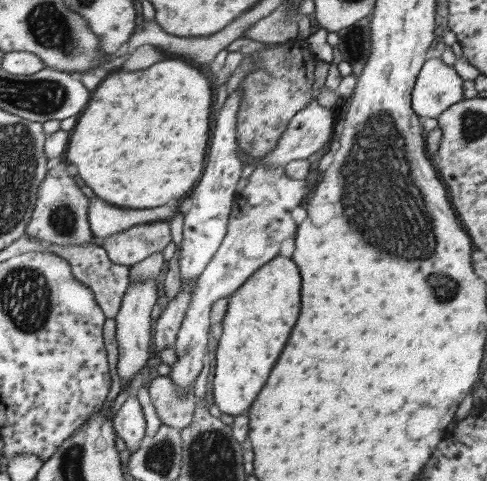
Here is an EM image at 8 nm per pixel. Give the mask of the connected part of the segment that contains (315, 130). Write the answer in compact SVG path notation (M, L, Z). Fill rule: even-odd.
M312 98L298 114L292 117L288 128L282 133L273 151L269 152L268 156L263 159L262 164L267 167L285 167L292 160L307 159L336 136L338 126L334 123L332 109L322 107L318 104L318 101Z

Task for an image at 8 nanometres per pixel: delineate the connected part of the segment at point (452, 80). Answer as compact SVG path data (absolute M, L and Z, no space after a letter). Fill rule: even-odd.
M441 58L427 60L411 92L412 110L419 117L437 119L449 106L464 99L463 81Z

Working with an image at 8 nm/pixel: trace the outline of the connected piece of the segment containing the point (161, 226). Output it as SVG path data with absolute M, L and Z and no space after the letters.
M157 222L115 232L102 238L101 246L114 264L129 267L164 250L171 240L169 223Z

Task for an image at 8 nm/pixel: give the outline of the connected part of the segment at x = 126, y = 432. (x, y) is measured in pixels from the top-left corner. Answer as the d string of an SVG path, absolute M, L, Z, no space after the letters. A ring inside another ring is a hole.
M133 393L118 410L114 418L114 430L117 436L126 442L126 448L130 452L137 451L146 436L146 420L142 406Z

